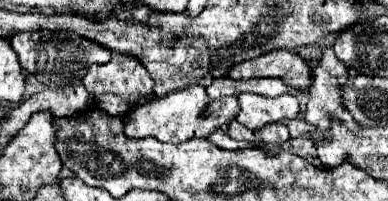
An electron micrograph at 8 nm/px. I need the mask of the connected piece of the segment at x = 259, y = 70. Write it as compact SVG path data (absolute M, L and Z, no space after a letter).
M274 50L254 60L236 64L228 76L234 80L250 78L282 78L294 90L308 90L312 82L312 68L302 56L290 50Z

